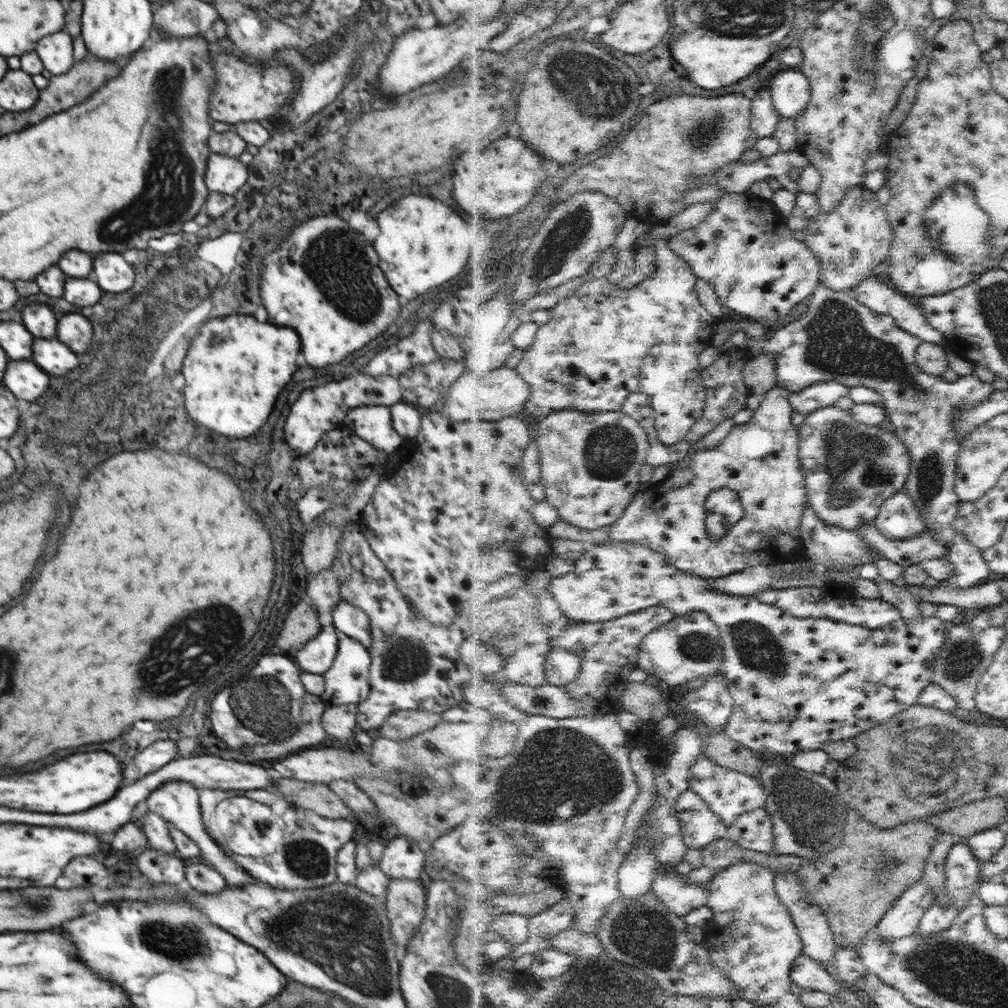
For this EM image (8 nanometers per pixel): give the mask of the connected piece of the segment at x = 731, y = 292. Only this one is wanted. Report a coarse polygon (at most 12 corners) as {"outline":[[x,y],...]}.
{"outline":[[714,202],[671,245],[740,319],[786,318],[823,262],[775,202]]}

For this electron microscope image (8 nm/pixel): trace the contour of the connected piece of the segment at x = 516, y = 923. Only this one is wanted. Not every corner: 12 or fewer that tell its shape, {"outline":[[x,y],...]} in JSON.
{"outline":[[506,911],[490,928],[509,943],[529,939],[532,916]]}

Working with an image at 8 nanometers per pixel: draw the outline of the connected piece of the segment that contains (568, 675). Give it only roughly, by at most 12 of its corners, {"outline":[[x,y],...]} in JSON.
{"outline":[[552,648],[548,682],[569,687],[581,677],[583,658]]}

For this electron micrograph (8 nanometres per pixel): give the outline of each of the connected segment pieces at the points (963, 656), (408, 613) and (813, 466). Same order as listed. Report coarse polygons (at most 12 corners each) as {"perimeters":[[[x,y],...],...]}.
{"perimeters":[[[949,626],[933,683],[976,712],[978,682],[1006,636]],[[345,524],[331,568],[341,600],[369,617],[370,693],[358,726],[392,713],[444,712],[482,669],[448,628],[407,601]],[[850,410],[807,415],[809,502],[858,531],[907,488],[913,455]]]}

